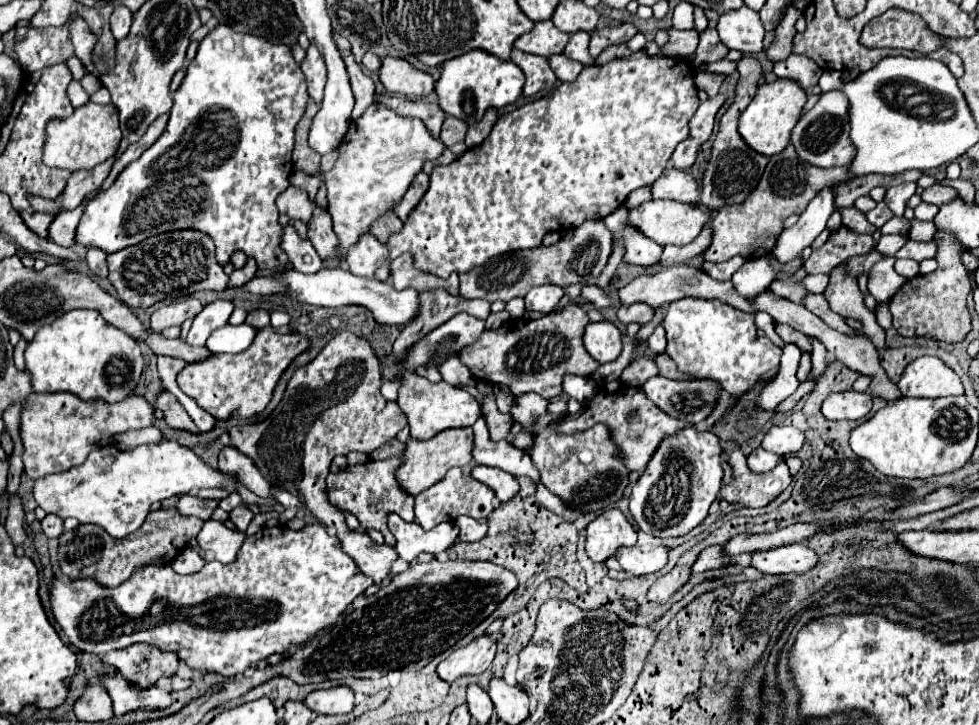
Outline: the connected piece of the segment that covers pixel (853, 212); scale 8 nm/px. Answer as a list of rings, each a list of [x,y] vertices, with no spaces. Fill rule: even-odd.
[[[849,206],[847,210],[839,210],[841,218],[843,218],[843,224],[855,232],[865,232],[865,234],[873,234],[875,232],[875,226],[871,226],[871,222],[867,222],[865,214],[861,210],[857,210],[855,206]]]

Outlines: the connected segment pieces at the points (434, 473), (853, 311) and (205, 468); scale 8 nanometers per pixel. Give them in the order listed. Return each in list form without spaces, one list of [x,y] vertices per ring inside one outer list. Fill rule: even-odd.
[[[473,428],[463,430],[443,430],[443,434],[437,434],[431,440],[409,440],[407,450],[403,454],[403,466],[397,470],[397,480],[409,494],[417,496],[419,492],[427,490],[435,482],[439,482],[449,468],[465,468],[473,462]]]
[[[843,268],[831,270],[829,284],[823,292],[829,308],[845,318],[855,318],[863,324],[865,336],[875,344],[877,350],[885,348],[885,330],[875,322],[875,314],[863,304],[863,294],[853,276],[847,276]]]
[[[163,440],[131,452],[115,446],[99,448],[89,454],[85,464],[35,480],[33,494],[47,514],[61,518],[73,516],[81,524],[101,526],[113,538],[125,538],[143,524],[153,502],[179,494],[195,494],[201,488],[221,488],[225,484],[237,486],[235,474],[221,474],[221,470],[205,464],[191,448]]]

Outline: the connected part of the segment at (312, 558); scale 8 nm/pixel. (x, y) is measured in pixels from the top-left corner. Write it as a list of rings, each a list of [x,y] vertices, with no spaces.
[[[307,524],[301,530],[263,526],[257,534],[245,538],[231,564],[213,560],[195,574],[181,576],[173,572],[171,566],[143,566],[117,588],[105,588],[95,580],[85,578],[71,582],[55,578],[51,588],[51,608],[69,642],[83,652],[101,656],[135,642],[147,642],[159,650],[173,650],[193,670],[235,676],[247,668],[259,666],[275,652],[287,652],[291,644],[307,642],[325,626],[337,624],[347,606],[371,584],[373,580],[365,576],[351,558],[347,558],[339,540],[327,534],[321,524]]]

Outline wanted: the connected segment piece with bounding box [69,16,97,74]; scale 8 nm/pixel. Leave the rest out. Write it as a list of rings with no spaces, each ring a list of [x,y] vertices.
[[[75,16],[69,24],[69,38],[71,38],[71,44],[75,48],[75,56],[85,64],[87,72],[95,72],[93,64],[91,64],[91,50],[95,46],[95,36],[89,32],[87,28],[87,22],[81,18],[81,16]]]

